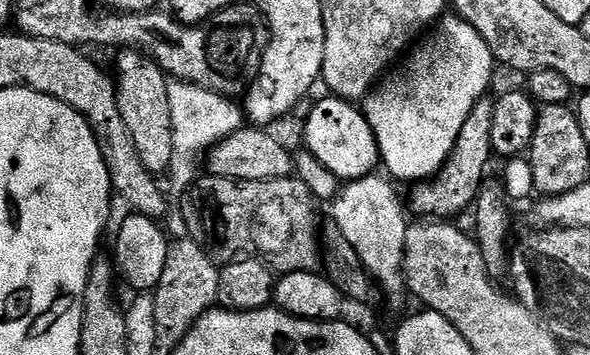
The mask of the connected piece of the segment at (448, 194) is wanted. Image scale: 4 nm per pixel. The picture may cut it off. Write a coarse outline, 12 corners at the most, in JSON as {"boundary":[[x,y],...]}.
{"boundary":[[477,100],[448,163],[409,209],[452,220],[475,203],[494,153],[494,103]]}

